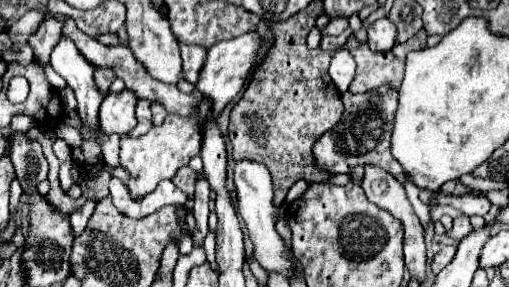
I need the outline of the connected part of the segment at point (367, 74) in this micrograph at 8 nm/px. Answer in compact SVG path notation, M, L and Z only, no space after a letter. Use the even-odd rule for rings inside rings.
M353 35L349 39L347 47L351 49L355 63L357 63L357 75L349 87L351 93L373 91L385 83L393 85L395 89L401 85L405 64L395 57L392 51L371 51L369 45L357 43L357 39Z

